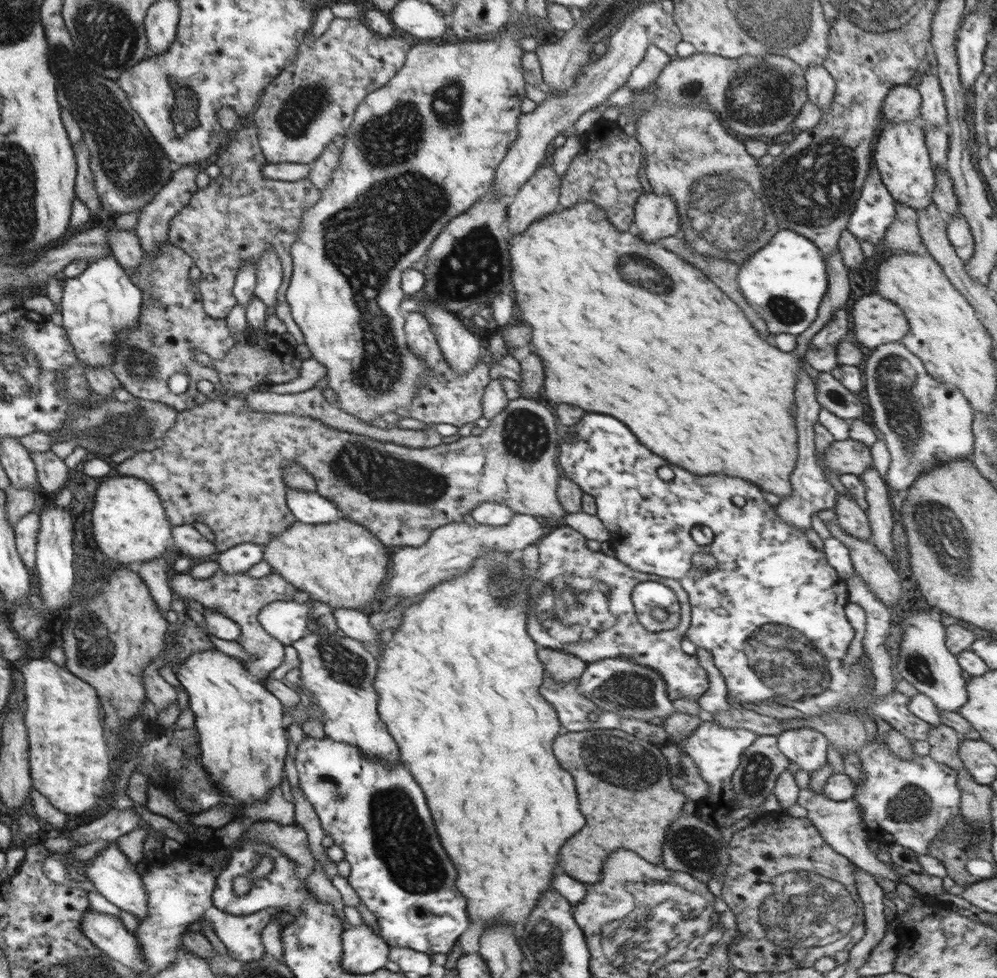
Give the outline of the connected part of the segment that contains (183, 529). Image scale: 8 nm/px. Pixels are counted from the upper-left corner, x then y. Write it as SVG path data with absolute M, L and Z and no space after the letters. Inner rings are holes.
M191 524L173 526L173 544L179 555L209 557L217 553L213 542L206 540Z

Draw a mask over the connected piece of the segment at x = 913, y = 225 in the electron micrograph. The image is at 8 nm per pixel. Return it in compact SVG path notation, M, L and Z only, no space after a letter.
M895 202L896 218L887 229L885 245L893 252L908 252L915 254L917 245L922 243L922 235L918 227L918 213L902 202Z

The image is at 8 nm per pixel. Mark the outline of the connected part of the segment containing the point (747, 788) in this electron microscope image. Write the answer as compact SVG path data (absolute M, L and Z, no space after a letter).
M776 735L757 737L742 753L740 764L732 775L732 790L734 790L738 806L740 808L757 808L760 806L770 794L773 794L777 778L787 770L788 764L790 764L790 760L778 748Z

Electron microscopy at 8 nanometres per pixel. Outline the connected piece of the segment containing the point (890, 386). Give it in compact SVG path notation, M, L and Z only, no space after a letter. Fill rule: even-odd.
M890 342L869 351L863 374L866 375L866 396L873 412L873 426L886 439L886 448L892 459L887 476L883 479L890 494L893 491L908 490L918 480L918 476L930 471L932 466L950 461L971 460L975 437L972 431L974 409L970 402L954 386L934 380L925 369L924 363L902 342Z

